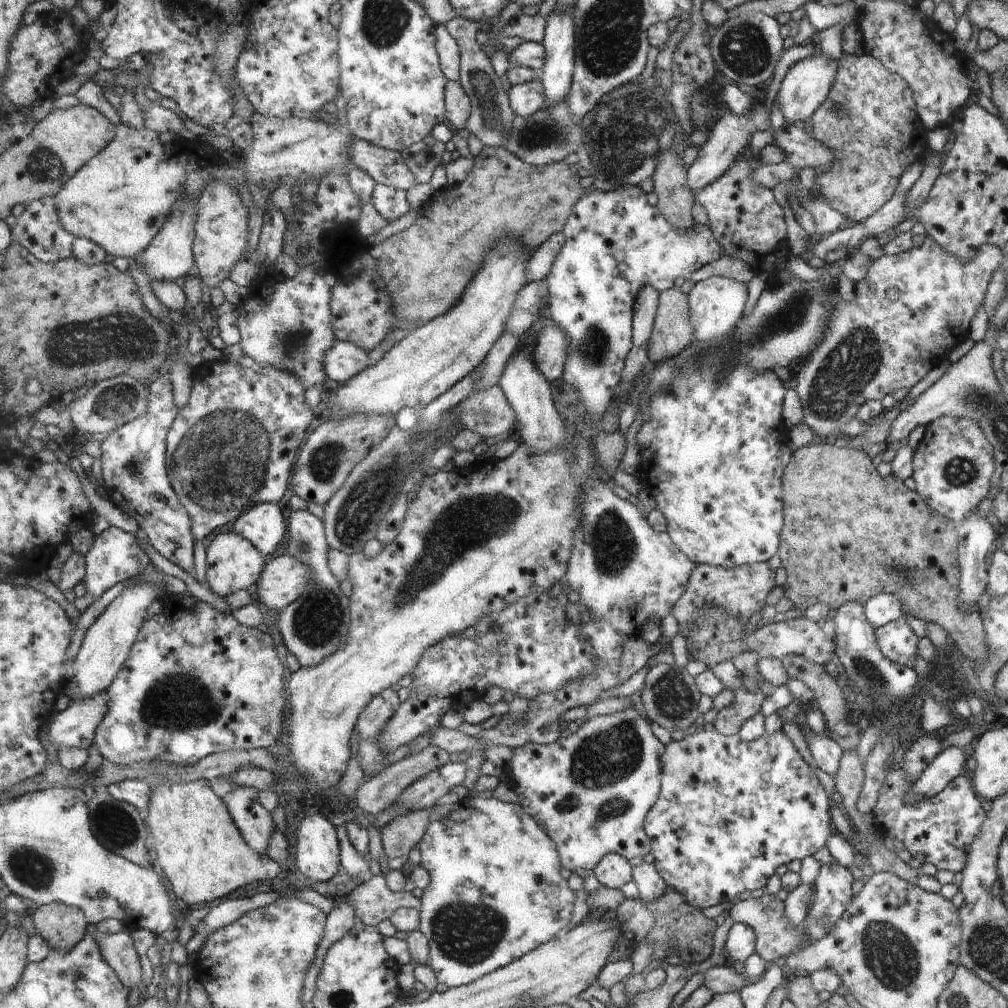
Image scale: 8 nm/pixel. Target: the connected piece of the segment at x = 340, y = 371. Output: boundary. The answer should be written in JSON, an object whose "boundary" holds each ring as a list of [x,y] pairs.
{"boundary":[[[338,341],[325,356],[325,372],[334,382],[347,383],[370,366],[368,352],[356,344]]]}

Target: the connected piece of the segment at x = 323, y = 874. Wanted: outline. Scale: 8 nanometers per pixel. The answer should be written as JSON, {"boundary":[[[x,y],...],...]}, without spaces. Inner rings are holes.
{"boundary":[[[322,814],[300,817],[296,832],[296,865],[314,882],[329,881],[340,868],[336,828]]]}

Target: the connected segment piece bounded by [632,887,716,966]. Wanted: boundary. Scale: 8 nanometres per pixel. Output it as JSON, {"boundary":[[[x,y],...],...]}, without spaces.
{"boundary":[[[667,887],[659,900],[650,903],[644,902],[644,905],[652,912],[657,923],[654,924],[654,928],[650,932],[644,932],[642,940],[638,940],[635,936],[632,947],[651,945],[653,947],[652,959],[660,959],[668,956],[668,942],[675,937],[677,949],[674,950],[674,953],[679,962],[686,966],[705,961],[712,954],[712,936],[714,936],[714,930],[716,930],[716,922],[714,922],[714,919],[706,918],[702,910],[686,902],[681,893]]]}

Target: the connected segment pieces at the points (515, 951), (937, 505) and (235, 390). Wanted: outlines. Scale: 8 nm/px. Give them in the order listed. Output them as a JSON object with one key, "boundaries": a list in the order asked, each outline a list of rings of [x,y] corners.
{"boundaries":[[[[468,794],[466,798],[448,798],[439,802],[432,808],[429,824],[421,839],[420,850],[422,866],[430,876],[431,884],[424,890],[424,895],[420,898],[420,928],[419,930],[426,936],[429,947],[429,962],[427,963],[434,972],[439,987],[450,989],[470,985],[482,976],[489,975],[493,971],[511,964],[516,959],[521,959],[523,955],[529,954],[542,944],[549,943],[554,938],[558,930],[570,922],[572,918],[572,908],[574,908],[574,894],[568,888],[566,880],[560,876],[560,866],[558,866],[558,852],[556,852],[556,842],[544,834],[534,818],[525,810],[521,804],[508,804],[496,798],[480,798],[477,794]]],[[[943,415],[930,422],[913,458],[915,490],[933,510],[954,520],[954,523],[968,518],[988,494],[990,478],[994,474],[994,448],[976,419]]],[[[242,356],[238,362],[209,361],[194,368],[193,373],[193,392],[189,403],[181,409],[180,415],[175,421],[174,427],[170,430],[170,452],[169,465],[172,473],[172,485],[180,498],[183,506],[186,506],[193,523],[193,534],[195,540],[206,540],[210,534],[214,534],[218,528],[224,528],[228,524],[235,524],[245,515],[250,508],[257,507],[261,503],[277,504],[282,500],[288,484],[288,476],[292,472],[292,464],[298,455],[298,450],[302,446],[302,440],[306,437],[306,432],[314,420],[310,414],[308,406],[304,404],[304,382],[296,374],[285,372],[284,369],[278,369],[269,365],[258,365],[256,361],[248,356]]]]}

